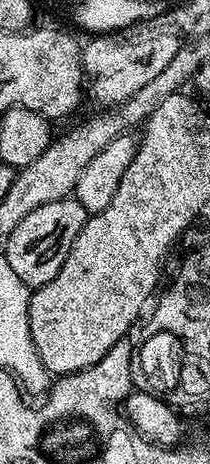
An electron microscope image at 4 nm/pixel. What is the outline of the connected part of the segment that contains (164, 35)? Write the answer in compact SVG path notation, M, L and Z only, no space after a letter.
M154 21L136 23L118 31L95 34L82 43L82 70L88 80L89 98L91 95L98 106L95 108L113 109L127 103L176 57L180 46L177 33L157 25Z

